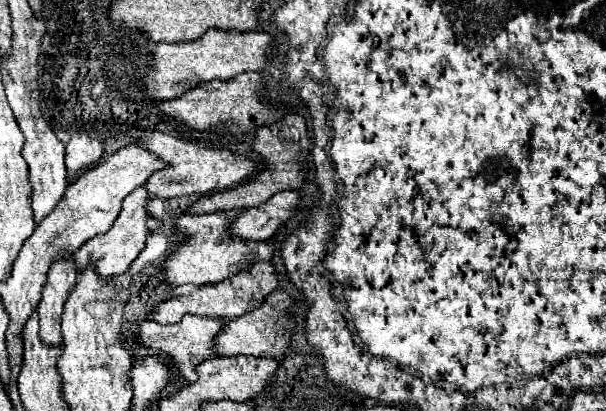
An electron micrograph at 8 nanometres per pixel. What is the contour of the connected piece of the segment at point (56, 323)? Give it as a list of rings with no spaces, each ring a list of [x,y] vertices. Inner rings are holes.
[[[64,257],[56,263],[52,263],[48,271],[48,283],[42,291],[42,301],[38,307],[40,317],[40,337],[44,345],[62,345],[62,333],[60,333],[60,317],[66,303],[66,297],[70,295],[70,289],[78,283],[76,279],[76,267],[70,257]]]

